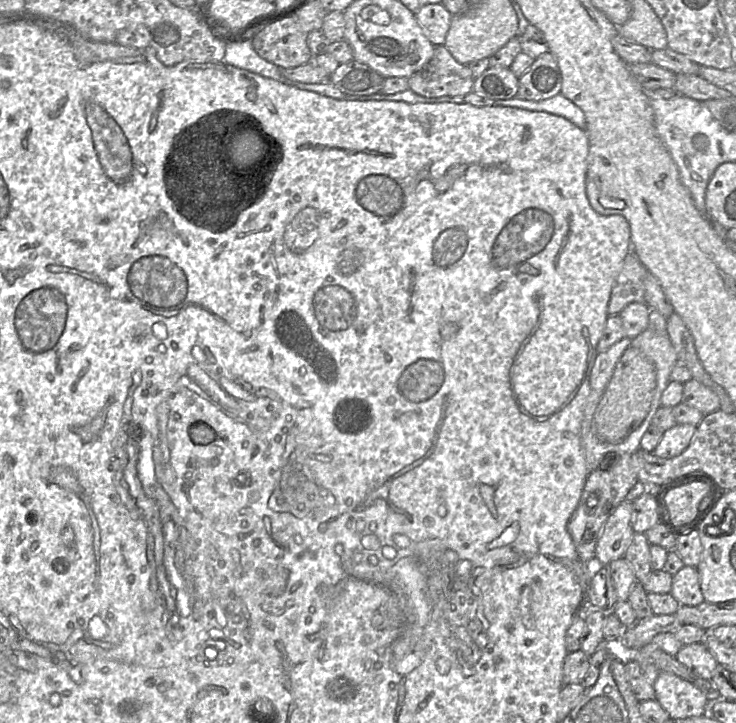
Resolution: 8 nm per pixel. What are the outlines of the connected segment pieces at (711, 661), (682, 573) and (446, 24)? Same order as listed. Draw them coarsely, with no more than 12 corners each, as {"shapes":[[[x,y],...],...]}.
{"shapes":[[[703,643],[683,645],[675,659],[709,681],[718,662]],[[698,570],[674,574],[670,594],[680,605],[704,602]],[[443,4],[415,13],[424,35],[444,45],[453,15]]]}

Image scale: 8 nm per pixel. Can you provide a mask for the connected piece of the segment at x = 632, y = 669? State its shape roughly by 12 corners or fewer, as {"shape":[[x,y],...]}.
{"shape":[[648,659],[625,664],[639,702],[656,700],[660,673]]}

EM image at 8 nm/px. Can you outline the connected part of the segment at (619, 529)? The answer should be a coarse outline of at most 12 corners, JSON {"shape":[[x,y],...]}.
{"shape":[[633,503],[609,516],[595,547],[607,566],[624,556],[635,533]]}

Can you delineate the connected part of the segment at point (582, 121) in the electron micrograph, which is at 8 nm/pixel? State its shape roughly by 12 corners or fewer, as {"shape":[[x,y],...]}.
{"shape":[[561,93],[542,101],[495,100],[496,106],[551,113],[581,129],[584,112]]}

